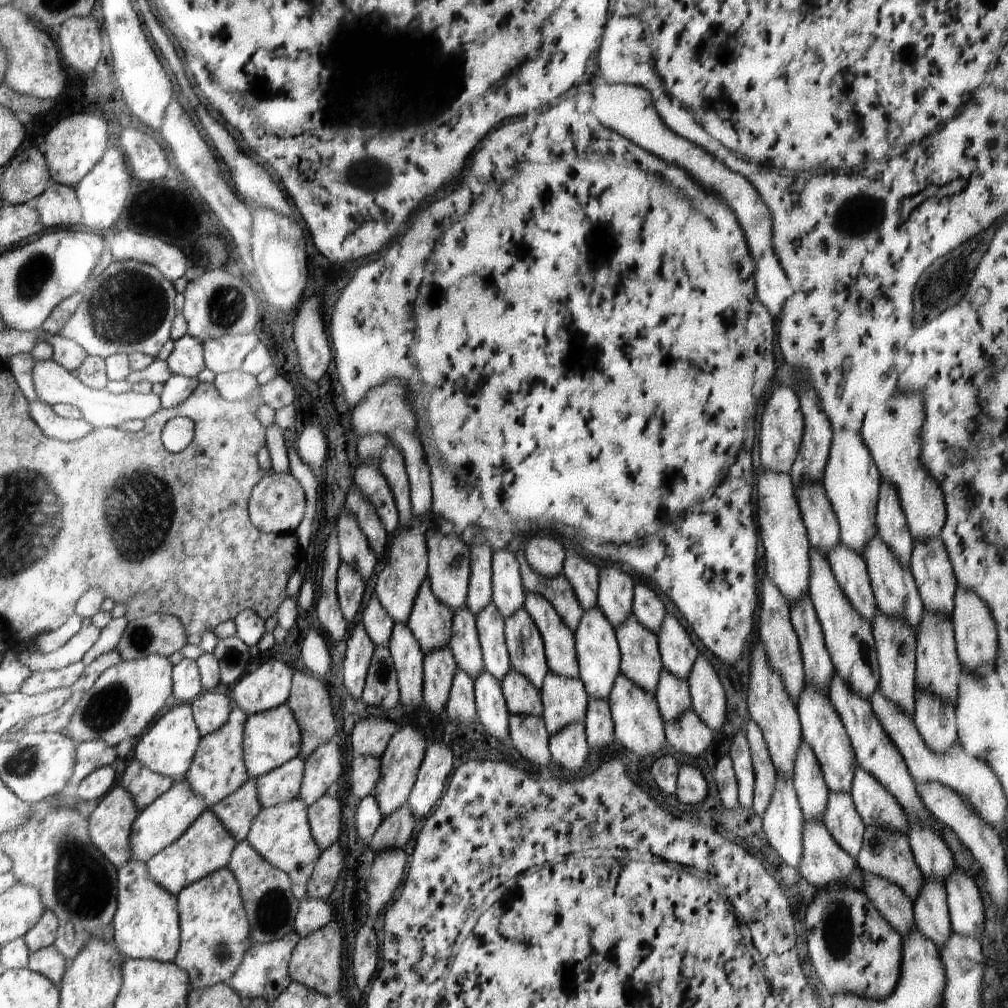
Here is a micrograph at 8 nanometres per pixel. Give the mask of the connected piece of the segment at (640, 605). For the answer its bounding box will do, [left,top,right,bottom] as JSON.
[631,580,666,636]

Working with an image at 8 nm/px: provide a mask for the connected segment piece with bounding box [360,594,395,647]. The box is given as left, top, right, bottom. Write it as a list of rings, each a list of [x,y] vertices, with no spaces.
[[[373,594],[362,612],[361,621],[370,640],[375,646],[388,646],[390,633],[395,625],[394,619],[384,610],[378,597]]]

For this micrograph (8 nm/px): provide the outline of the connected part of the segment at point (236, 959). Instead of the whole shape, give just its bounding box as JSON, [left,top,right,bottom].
[173,870,254,989]

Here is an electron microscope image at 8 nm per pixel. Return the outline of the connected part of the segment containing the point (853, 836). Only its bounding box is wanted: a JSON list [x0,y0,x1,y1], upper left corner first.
[823,790,866,861]

